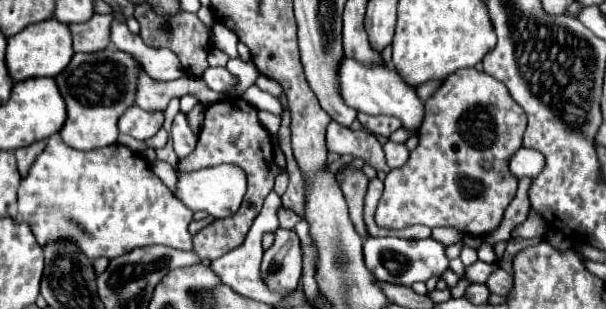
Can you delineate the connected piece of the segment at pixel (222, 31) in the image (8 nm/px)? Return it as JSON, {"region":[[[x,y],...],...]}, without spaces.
{"region":[[[217,22],[213,28],[214,32],[214,45],[216,48],[222,50],[226,53],[230,58],[239,57],[237,45],[238,38],[236,34],[224,24]]]}

